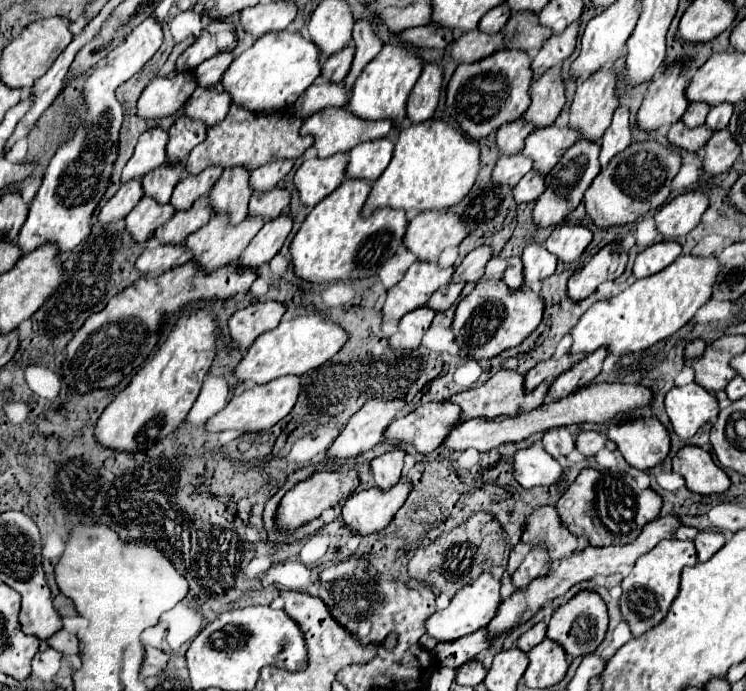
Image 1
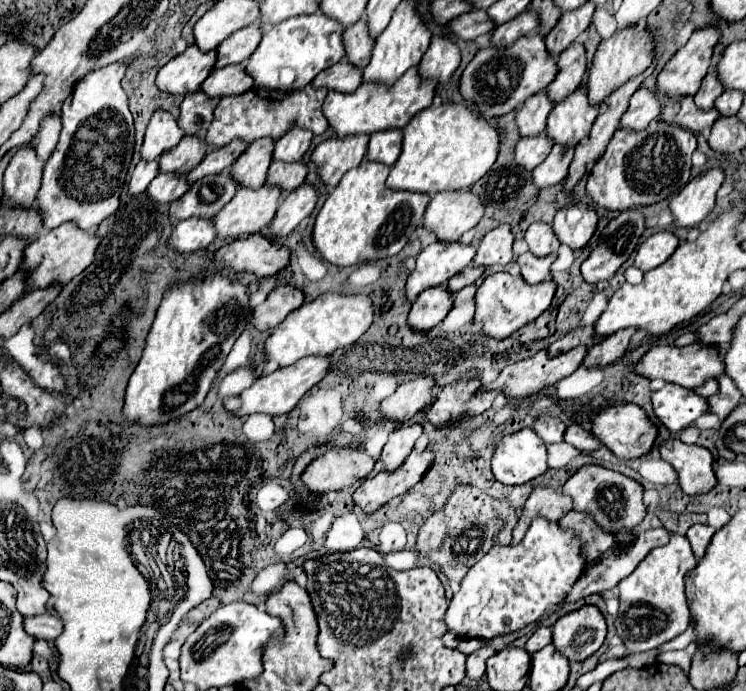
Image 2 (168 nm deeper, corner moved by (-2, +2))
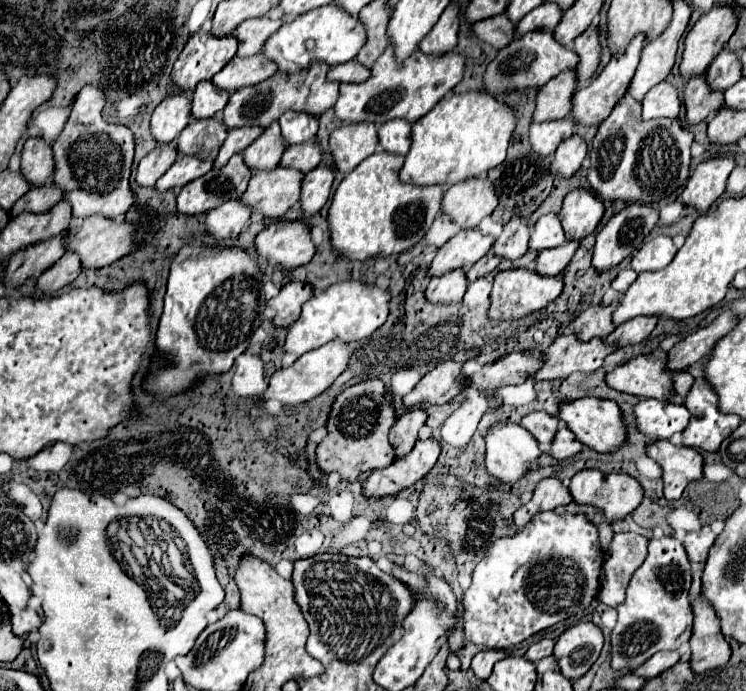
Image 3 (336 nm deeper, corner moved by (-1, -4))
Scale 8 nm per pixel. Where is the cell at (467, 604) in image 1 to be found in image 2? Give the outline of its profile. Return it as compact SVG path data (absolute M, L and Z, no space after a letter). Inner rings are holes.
M537 517L517 547L495 545L469 569L461 581L461 589L447 607L445 623L449 631L455 631L461 639L493 639L517 631L537 621L547 607L561 603L583 569L585 561L579 555L579 541L573 533Z

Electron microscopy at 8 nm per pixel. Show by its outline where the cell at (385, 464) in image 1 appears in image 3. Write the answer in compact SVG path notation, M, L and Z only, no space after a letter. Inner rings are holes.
M410 409L402 417L398 417L394 427L390 429L390 443L394 445L398 457L410 453L410 449L418 439L420 427L426 423L426 417L428 415L424 409Z

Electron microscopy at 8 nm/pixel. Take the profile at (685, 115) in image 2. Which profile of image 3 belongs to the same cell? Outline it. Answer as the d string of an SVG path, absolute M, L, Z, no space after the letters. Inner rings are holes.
M696 75L688 81L684 89L686 115L690 123L700 123L708 119L708 115L716 113L724 103L724 93L710 93L710 85L706 85L706 75Z

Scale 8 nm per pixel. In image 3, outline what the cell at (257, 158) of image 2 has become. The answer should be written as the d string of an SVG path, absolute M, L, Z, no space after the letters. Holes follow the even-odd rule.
M274 121L270 129L264 129L264 133L246 147L244 161L252 171L260 171L260 169L270 171L278 165L284 149L286 149L286 143L282 141L280 125L278 121Z

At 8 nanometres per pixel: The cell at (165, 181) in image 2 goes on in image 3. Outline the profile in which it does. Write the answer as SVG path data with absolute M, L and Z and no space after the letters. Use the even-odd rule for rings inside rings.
M178 157L174 161L174 165L160 177L160 181L156 183L156 189L166 191L166 189L182 189L186 183L194 181L196 177L202 177L204 173L208 173L212 169L214 161L204 161L200 157Z

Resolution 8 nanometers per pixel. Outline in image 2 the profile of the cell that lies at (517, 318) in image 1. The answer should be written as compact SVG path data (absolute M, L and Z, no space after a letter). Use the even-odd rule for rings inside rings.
M493 273L483 279L475 293L475 317L473 323L483 325L483 335L489 339L507 339L521 327L535 321L549 305L555 295L555 283L539 283L539 285L527 285L521 275L509 275L509 273Z

